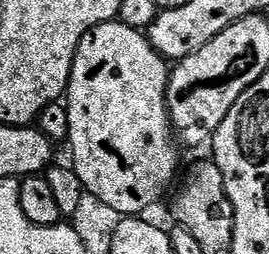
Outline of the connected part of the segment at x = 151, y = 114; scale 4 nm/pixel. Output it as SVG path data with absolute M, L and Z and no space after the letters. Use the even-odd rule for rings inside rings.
M115 20L92 28L86 33L86 41L76 48L76 56L70 73L70 84L66 87L64 95L64 105L68 112L68 128L70 129L68 147L70 146L70 154L74 157L72 167L76 176L82 181L85 193L98 197L121 216L140 216L150 204L163 201L167 197L166 189L173 184L174 177L176 177L175 182L179 177L178 150L180 151L180 146L176 141L174 128L170 124L170 109L166 106L166 86L169 83L170 70L167 59L158 55L156 48L152 48L149 37L143 31L128 28L128 24L123 22Z

